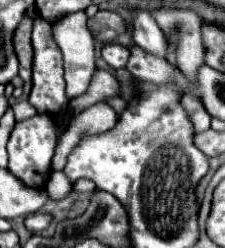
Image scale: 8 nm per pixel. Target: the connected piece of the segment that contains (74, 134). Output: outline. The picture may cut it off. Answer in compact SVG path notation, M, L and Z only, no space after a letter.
M96 102L90 108L86 108L74 119L71 119L66 131L62 134L55 148L51 167L54 171L62 171L67 158L80 138L86 134L98 134L114 126L118 120L116 112L106 102Z

